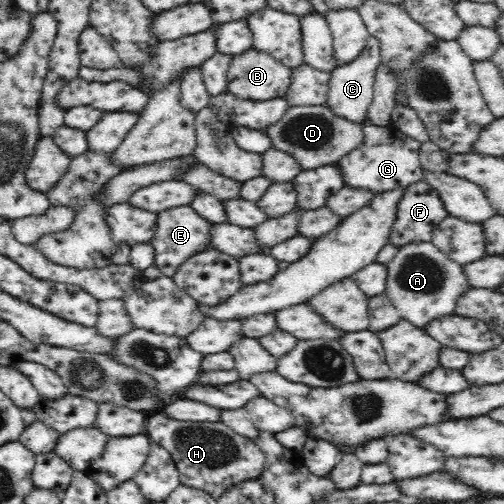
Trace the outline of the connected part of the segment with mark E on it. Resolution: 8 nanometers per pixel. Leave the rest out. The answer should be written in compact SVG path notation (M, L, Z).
M190 205L176 206L168 208L162 212L157 213L157 228L155 236L149 243L154 249L154 262L153 264L159 268L159 271L166 277L172 277L173 274L179 269L181 264L184 264L194 254L206 251L209 248L208 238L211 237L211 223L206 221L205 218L200 217L198 213Z

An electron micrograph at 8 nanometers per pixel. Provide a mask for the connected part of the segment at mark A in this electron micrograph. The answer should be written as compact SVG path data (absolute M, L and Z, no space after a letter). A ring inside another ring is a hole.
M411 242L399 247L394 258L386 264L387 278L384 295L400 311L401 318L423 329L435 318L454 315L458 298L471 286L464 276L463 265L454 262L446 253L438 250L431 242Z

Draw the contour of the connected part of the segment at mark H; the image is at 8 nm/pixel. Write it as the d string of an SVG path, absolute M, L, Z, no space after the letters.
M156 411L148 415L144 433L151 443L162 446L170 453L182 485L205 490L216 500L233 486L260 478L264 470L265 454L260 447L252 439L232 432L222 421L180 421Z

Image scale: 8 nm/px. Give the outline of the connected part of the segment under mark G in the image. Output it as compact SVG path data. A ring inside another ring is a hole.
M364 124L362 144L345 154L333 166L341 171L344 188L367 190L375 196L392 190L405 190L413 183L422 181L425 176L419 160L420 145L421 142L406 136L391 124Z

